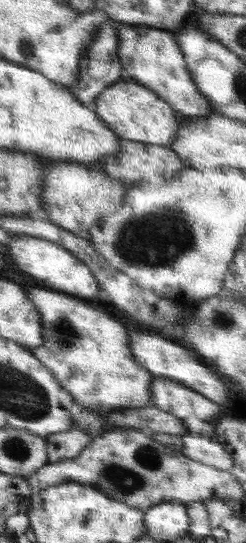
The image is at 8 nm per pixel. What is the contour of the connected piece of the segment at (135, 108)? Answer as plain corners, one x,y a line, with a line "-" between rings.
122,80
106,88
97,95
92,104
96,115
122,139
151,145
167,146
182,125
183,118
175,112
169,102
162,100
157,93
137,82

